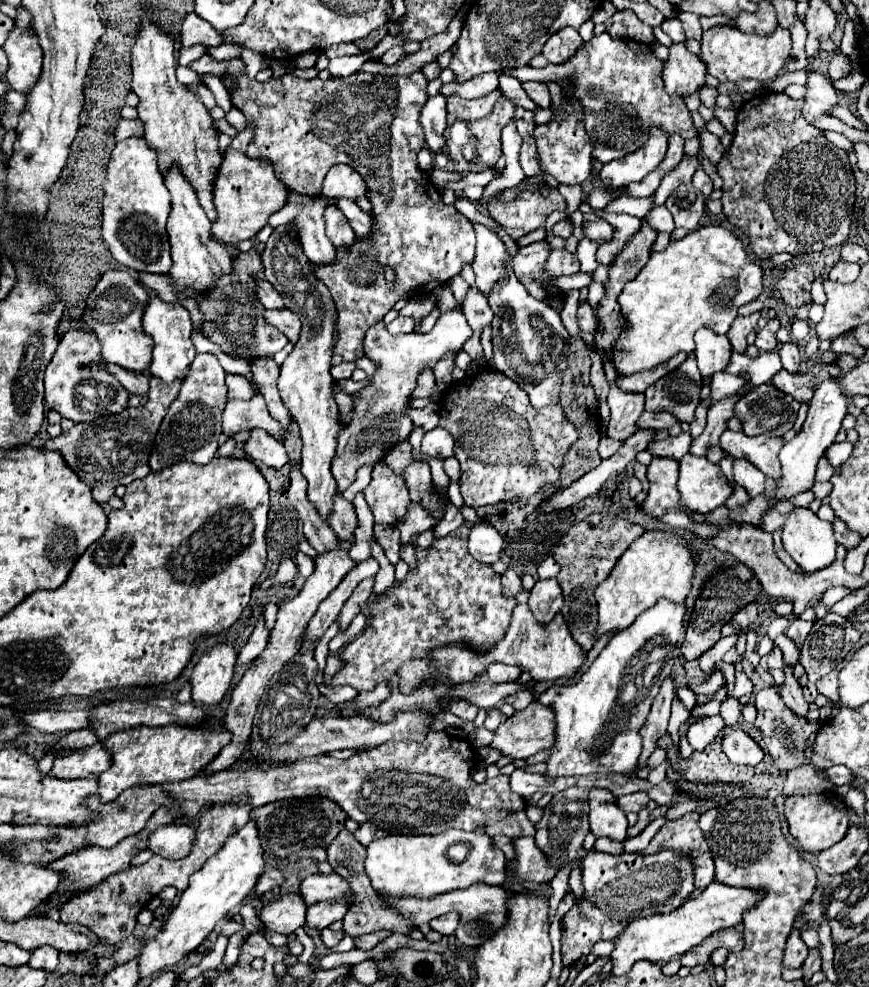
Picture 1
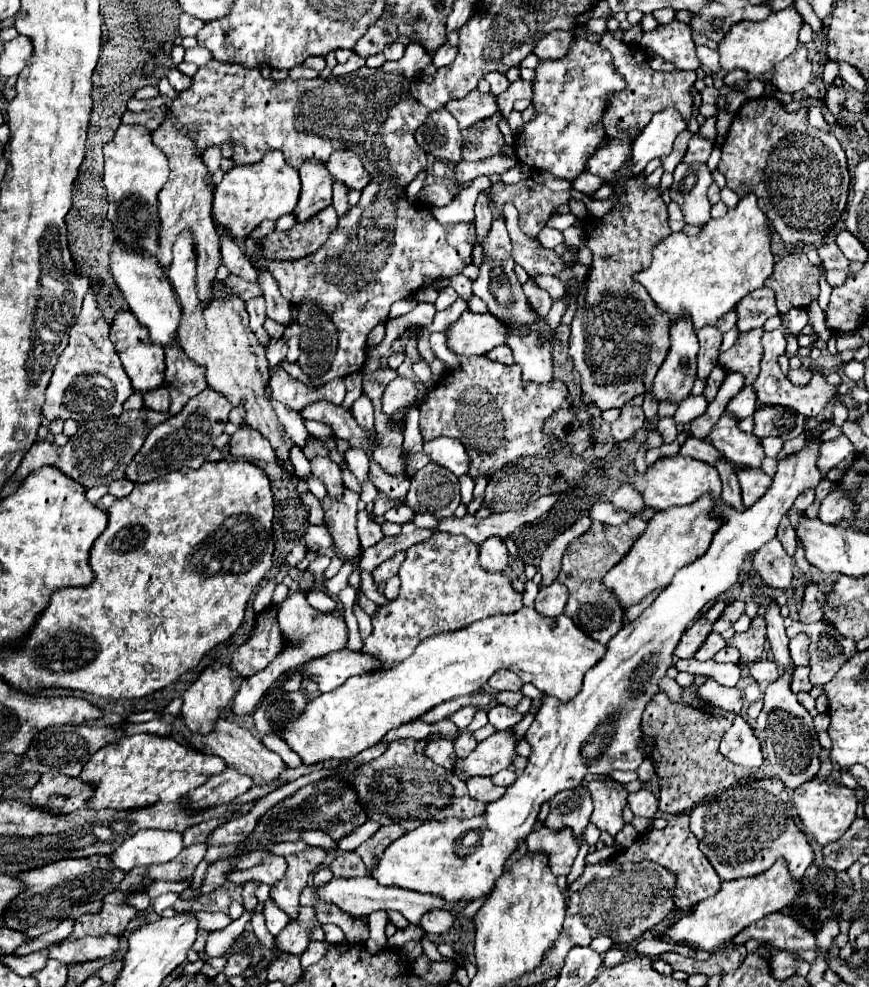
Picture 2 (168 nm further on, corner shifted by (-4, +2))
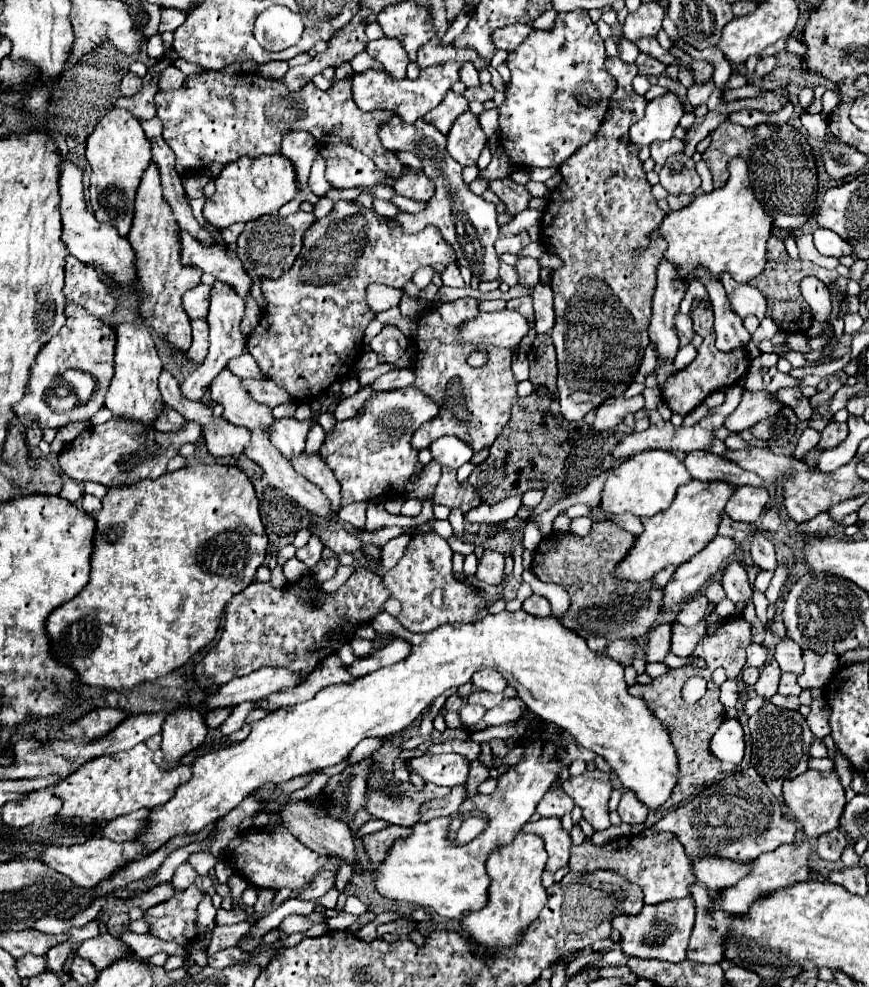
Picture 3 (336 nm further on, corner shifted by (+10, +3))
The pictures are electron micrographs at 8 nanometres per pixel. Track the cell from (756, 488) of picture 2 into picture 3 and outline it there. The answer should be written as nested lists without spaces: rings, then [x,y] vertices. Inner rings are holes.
[[[736,487],[734,495],[726,503],[726,515],[738,523],[756,523],[762,515],[762,509],[770,505],[768,489],[760,487]]]

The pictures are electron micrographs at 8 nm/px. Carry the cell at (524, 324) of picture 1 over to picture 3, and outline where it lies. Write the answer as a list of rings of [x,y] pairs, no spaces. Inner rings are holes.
[[[394,115],[380,125],[378,133],[382,145],[386,149],[412,151],[422,161],[422,171],[428,179],[434,181],[434,195],[426,203],[426,209],[420,213],[404,213],[400,211],[394,221],[400,223],[404,233],[418,233],[426,225],[434,225],[440,229],[442,237],[452,245],[456,253],[456,261],[462,267],[468,267],[474,277],[480,281],[498,279],[498,257],[494,251],[494,241],[498,239],[498,223],[496,223],[496,205],[484,201],[474,195],[468,185],[462,181],[462,165],[458,165],[446,151],[446,137],[434,129],[434,125],[418,119],[416,123],[406,123]]]

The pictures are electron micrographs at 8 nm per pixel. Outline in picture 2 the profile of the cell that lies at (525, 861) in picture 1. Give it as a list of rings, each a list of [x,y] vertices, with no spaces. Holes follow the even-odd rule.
[[[540,828],[526,838],[526,844],[530,854],[544,852],[548,856],[548,868],[554,876],[566,876],[578,854],[578,840],[572,836],[572,830],[562,830],[558,834]]]

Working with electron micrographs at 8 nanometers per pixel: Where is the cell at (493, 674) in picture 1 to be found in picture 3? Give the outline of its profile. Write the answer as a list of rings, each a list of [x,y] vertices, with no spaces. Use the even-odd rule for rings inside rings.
[[[478,669],[472,677],[472,683],[476,689],[488,691],[488,693],[502,693],[508,685],[502,673],[498,673],[496,669]]]

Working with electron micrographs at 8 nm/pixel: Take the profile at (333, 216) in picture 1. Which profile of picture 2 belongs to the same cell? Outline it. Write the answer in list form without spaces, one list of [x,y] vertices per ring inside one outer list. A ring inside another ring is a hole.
[[[328,206],[308,222],[296,224],[284,234],[272,232],[264,242],[264,256],[268,260],[298,260],[306,254],[314,254],[326,242],[330,232],[336,230],[336,222],[338,214]]]

